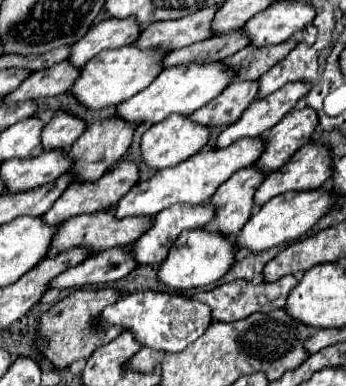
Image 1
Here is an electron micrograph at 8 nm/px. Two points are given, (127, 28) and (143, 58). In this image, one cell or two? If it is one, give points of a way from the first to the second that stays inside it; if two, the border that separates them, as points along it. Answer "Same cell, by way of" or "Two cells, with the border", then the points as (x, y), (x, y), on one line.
Two cells, with the border (81, 69), (101, 51), (135, 44)

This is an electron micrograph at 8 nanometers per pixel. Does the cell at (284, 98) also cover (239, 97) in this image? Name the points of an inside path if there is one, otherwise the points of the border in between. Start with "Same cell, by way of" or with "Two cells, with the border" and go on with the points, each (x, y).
Two cells, with the border (226, 128), (236, 123), (241, 118), (243, 111), (258, 97)

